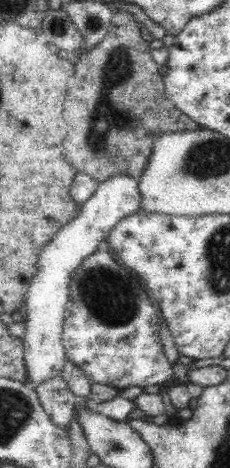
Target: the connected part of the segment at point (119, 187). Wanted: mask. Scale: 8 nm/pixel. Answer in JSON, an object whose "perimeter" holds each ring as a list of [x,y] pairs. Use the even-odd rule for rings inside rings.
{"perimeter":[[[116,174],[110,180],[100,182],[98,190],[92,194],[88,202],[80,206],[78,216],[58,234],[54,236],[54,242],[42,252],[38,262],[38,274],[30,282],[30,290],[26,296],[24,306],[24,364],[26,364],[26,380],[24,386],[30,386],[38,392],[38,386],[62,378],[66,370],[66,348],[62,344],[64,334],[64,314],[66,304],[70,296],[70,278],[74,276],[74,270],[98,250],[98,246],[104,244],[106,238],[110,238],[110,232],[120,224],[120,220],[132,216],[138,210],[140,204],[140,192],[138,192],[138,178],[132,178],[128,174]]]}

